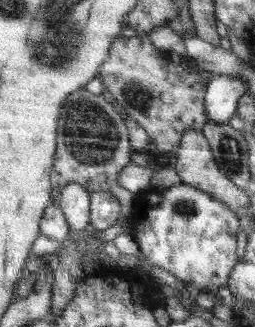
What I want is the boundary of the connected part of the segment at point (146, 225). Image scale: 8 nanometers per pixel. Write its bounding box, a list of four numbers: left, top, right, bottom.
[131,185,239,291]

